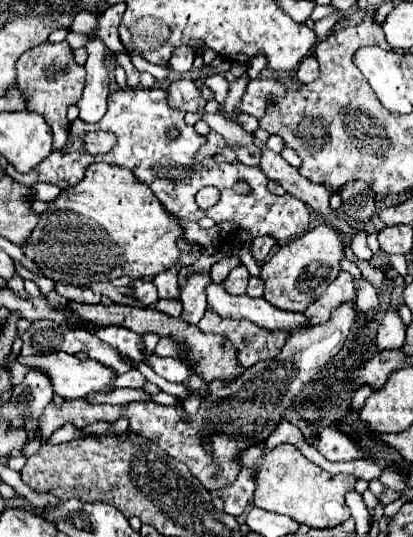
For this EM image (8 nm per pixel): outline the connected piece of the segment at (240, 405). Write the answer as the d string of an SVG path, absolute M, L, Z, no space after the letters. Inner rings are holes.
M341 304L341 308L337 308L331 316L331 320L327 324L321 326L311 326L309 330L303 332L293 332L285 346L281 348L281 352L267 362L259 362L251 368L247 368L237 380L231 382L223 382L223 380L215 380L209 384L209 394L205 396L205 400L201 400L201 406L197 410L195 416L189 416L187 420L179 416L179 408L177 406L161 406L157 402L131 402L125 406L113 406L113 404L91 404L87 400L67 400L65 406L59 408L47 408L47 412L43 414L41 420L41 430L45 432L45 438L49 438L57 428L65 426L65 424L73 424L77 428L85 428L89 424L95 424L99 420L117 420L121 418L121 414L125 412L129 418L129 432L135 432L145 438L149 438L151 442L159 444L171 458L185 462L187 468L191 470L191 474L205 486L205 490L219 490L225 488L227 484L233 484L237 480L237 474L241 470L241 454L255 444L263 444L267 440L267 436L281 424L281 420L285 418L285 412L297 402L297 398L301 396L303 388L321 372L321 368L343 348L347 336L349 336L349 328L355 322L355 306L353 304ZM211 442L211 450L205 448L205 444Z

